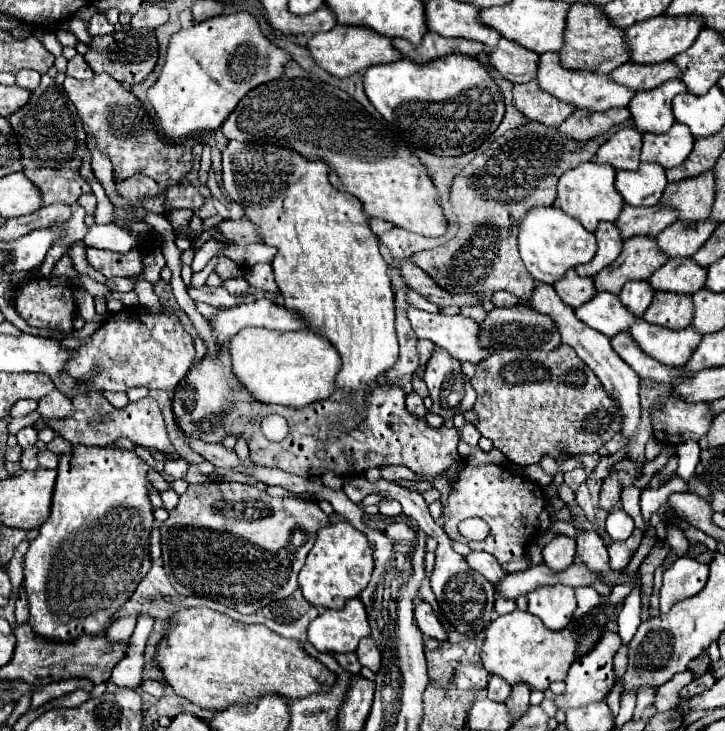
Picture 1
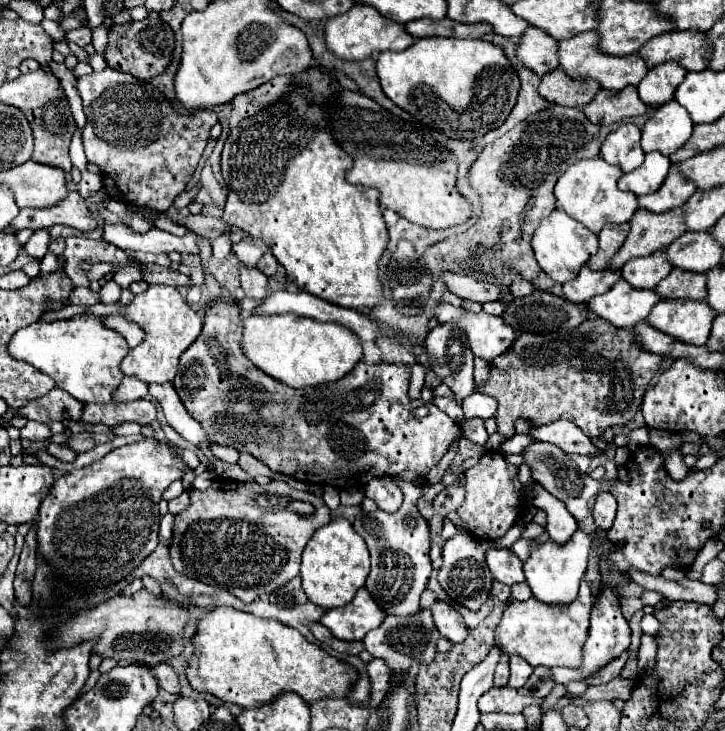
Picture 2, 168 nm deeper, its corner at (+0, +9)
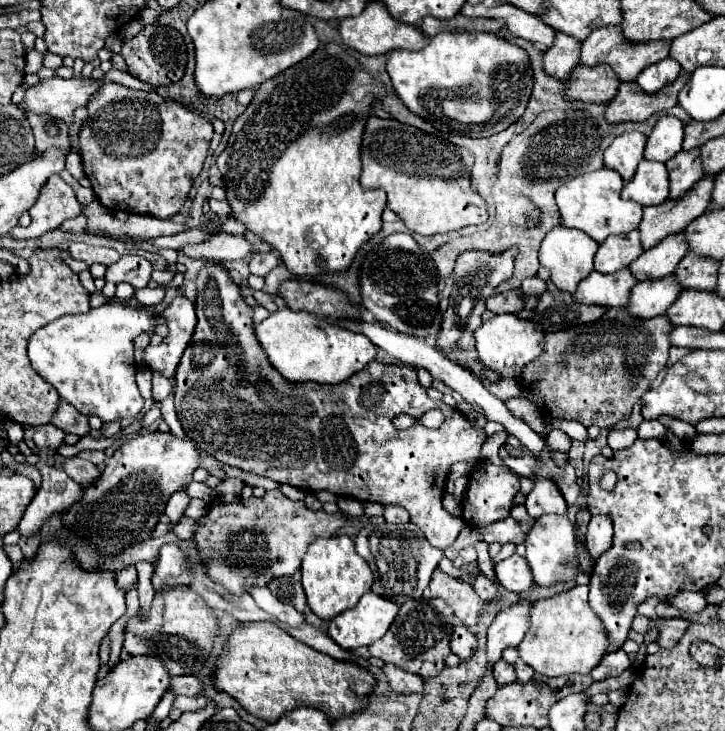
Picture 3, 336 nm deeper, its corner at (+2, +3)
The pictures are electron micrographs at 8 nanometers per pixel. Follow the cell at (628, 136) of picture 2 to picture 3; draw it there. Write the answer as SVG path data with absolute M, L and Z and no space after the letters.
M623 132L617 136L605 150L605 166L619 172L625 182L629 182L637 170L637 164L643 160L645 134L641 132Z

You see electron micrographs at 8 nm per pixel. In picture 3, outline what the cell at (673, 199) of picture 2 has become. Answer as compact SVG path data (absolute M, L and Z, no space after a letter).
M699 148L691 152L681 150L671 160L667 160L665 166L669 172L669 200L681 198L697 180L703 178Z

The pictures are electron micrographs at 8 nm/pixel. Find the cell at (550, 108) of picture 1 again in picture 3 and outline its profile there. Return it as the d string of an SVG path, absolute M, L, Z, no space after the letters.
M577 66L571 76L565 80L565 98L579 102L611 102L619 88L619 80L615 78L609 66Z

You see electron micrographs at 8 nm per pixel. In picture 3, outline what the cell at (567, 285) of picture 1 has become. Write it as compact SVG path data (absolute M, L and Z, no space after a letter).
M627 268L613 272L613 274L599 274L591 272L585 280L579 282L577 292L573 294L575 300L581 304L597 304L597 306L623 306L627 304L631 288L637 284L637 280L631 276Z

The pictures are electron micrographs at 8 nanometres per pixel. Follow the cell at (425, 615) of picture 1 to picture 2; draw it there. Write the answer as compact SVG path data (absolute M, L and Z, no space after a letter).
M435 602L431 606L431 612L433 612L433 620L443 638L447 638L453 644L467 640L469 630L463 622L463 616L453 606L449 606L447 602Z

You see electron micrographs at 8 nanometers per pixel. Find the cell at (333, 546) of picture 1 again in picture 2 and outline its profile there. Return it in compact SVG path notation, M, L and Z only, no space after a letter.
M335 518L327 526L319 528L303 550L303 590L307 598L323 610L345 606L349 600L353 600L355 592L365 584L367 574L369 550L365 546L365 540L353 530L351 522L345 518Z

